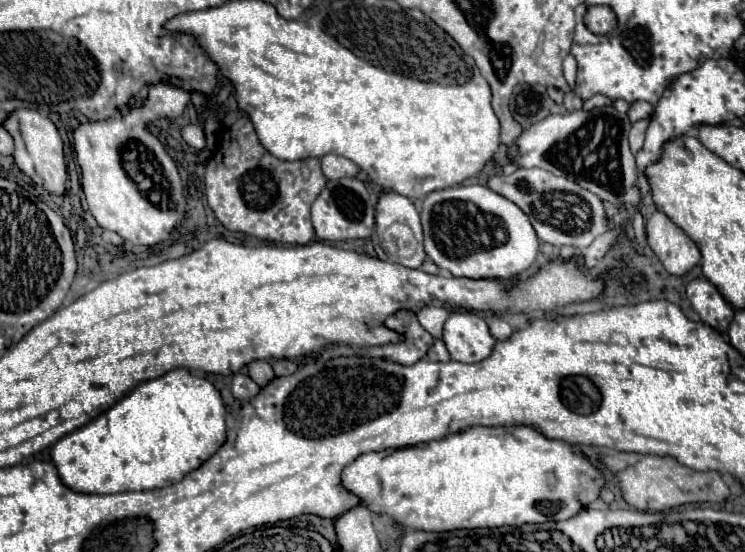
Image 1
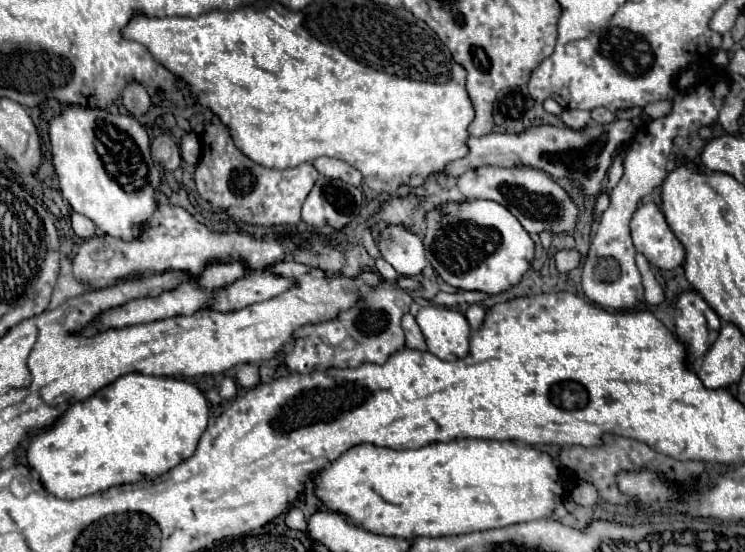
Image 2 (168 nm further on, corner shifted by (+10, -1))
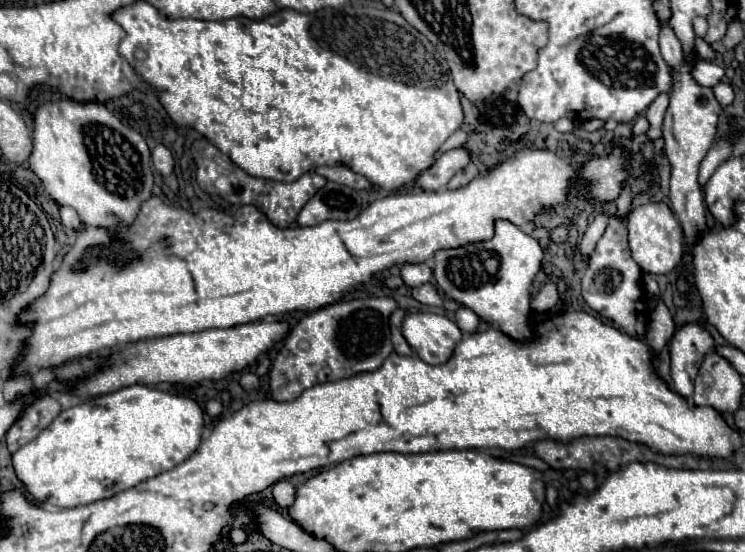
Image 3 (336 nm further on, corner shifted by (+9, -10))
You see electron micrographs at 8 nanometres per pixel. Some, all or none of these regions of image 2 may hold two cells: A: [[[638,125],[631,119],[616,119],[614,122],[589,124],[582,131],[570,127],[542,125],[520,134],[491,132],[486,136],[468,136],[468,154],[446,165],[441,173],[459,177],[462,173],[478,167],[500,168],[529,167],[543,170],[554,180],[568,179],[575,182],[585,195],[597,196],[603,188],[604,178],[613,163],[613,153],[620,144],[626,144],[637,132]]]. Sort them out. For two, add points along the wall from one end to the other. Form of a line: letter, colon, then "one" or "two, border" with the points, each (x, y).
A: one

